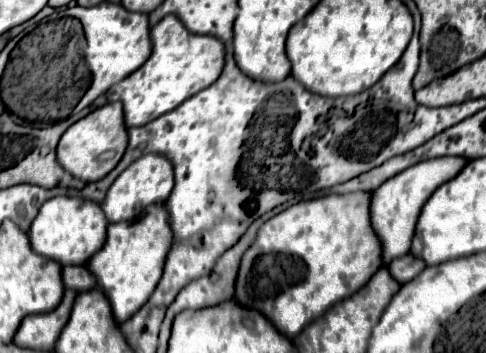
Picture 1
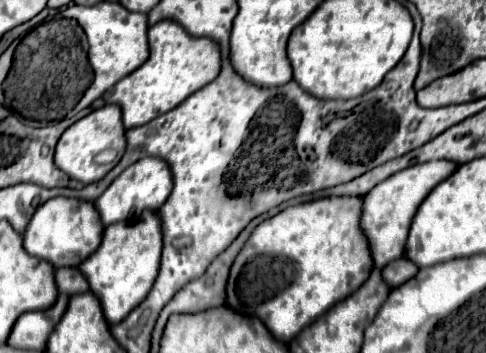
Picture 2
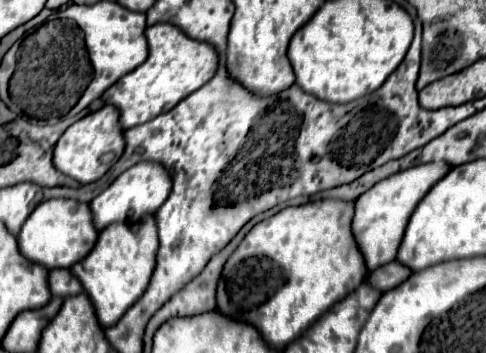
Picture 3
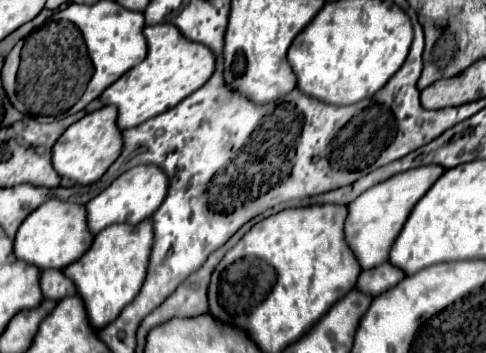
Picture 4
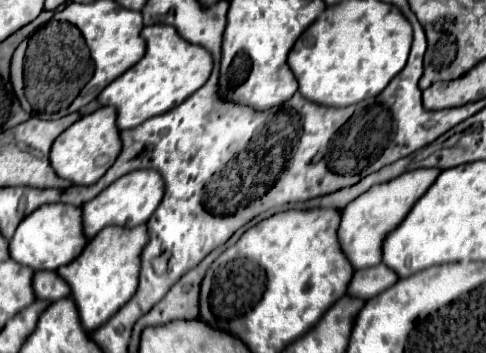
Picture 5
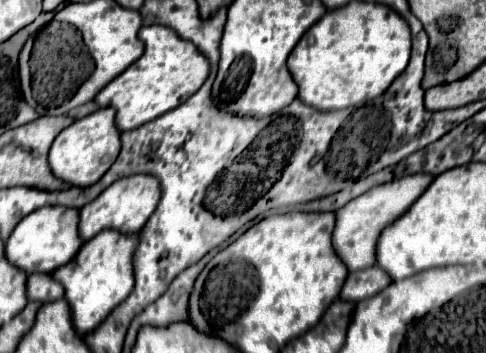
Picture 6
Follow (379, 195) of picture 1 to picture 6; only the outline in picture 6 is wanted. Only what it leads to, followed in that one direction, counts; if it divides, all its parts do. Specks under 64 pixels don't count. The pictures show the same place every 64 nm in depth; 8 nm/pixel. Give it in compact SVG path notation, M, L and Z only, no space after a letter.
M424 172L402 176L400 180L392 180L388 184L370 188L362 196L350 200L344 208L336 212L336 228L334 228L334 250L342 258L342 262L348 266L350 272L370 268L376 264L376 242L382 234L382 230L398 220L430 186L434 176L428 176Z

